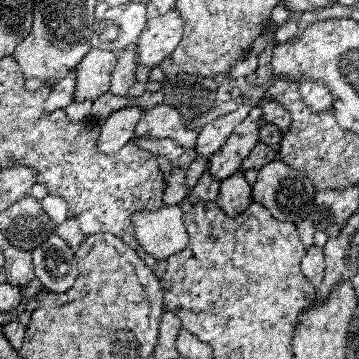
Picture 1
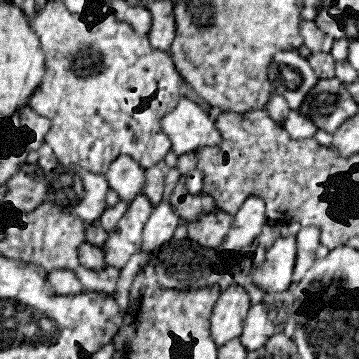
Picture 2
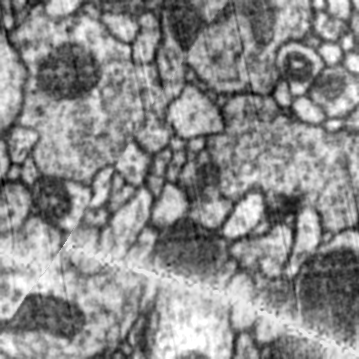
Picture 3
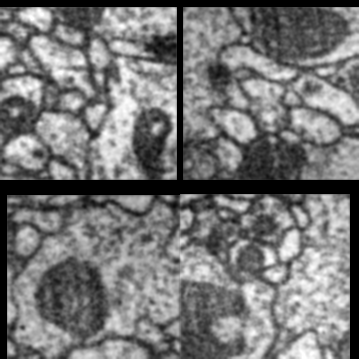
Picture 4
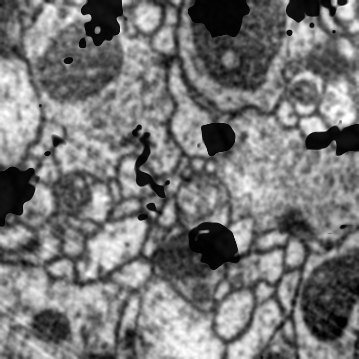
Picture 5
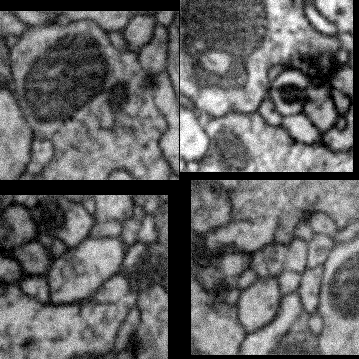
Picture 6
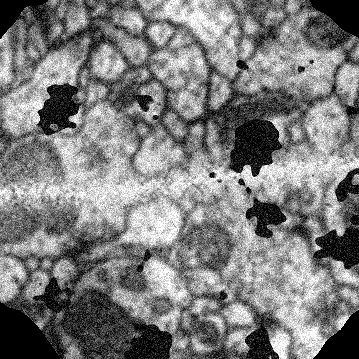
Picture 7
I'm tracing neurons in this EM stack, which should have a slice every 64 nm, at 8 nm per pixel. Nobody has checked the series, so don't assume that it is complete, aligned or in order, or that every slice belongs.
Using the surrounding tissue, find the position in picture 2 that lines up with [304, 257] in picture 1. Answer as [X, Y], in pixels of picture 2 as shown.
[42, 129]

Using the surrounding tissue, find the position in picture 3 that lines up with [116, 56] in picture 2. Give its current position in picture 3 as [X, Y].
[99, 66]

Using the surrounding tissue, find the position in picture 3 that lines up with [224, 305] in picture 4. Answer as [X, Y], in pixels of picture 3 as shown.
[257, 44]

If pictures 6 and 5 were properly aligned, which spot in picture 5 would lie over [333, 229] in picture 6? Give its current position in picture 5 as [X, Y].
[310, 240]

